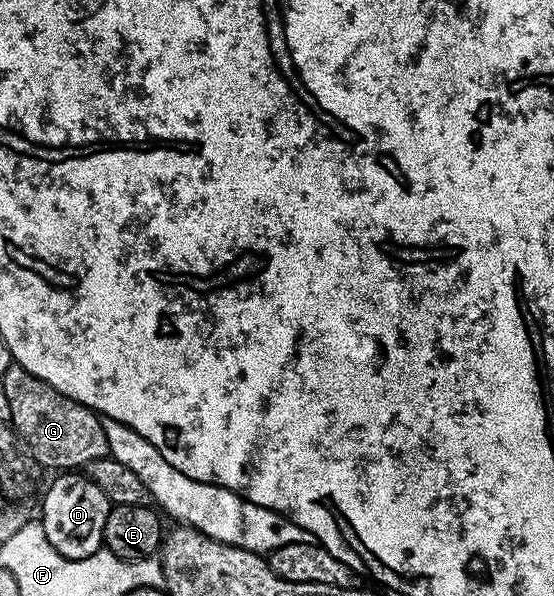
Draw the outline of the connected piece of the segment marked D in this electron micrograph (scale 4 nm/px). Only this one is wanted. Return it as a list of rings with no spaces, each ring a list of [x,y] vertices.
[[[68,470],[60,476],[44,492],[44,517],[42,523],[46,530],[46,538],[58,554],[68,560],[81,560],[90,554],[101,551],[106,530],[106,518],[112,505],[106,494],[94,486],[87,475],[76,470]]]

